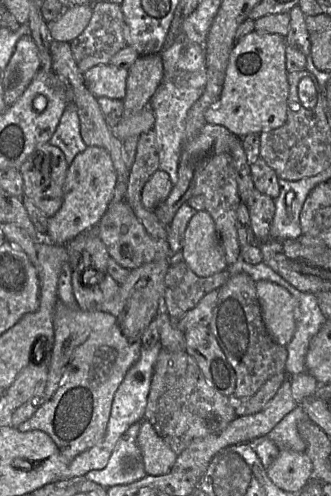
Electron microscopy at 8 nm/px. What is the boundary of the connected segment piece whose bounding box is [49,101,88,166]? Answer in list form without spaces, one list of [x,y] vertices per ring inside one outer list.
[[[68,101],[59,125],[49,143],[63,151],[69,166],[76,155],[88,147],[81,136],[78,109],[73,102]]]

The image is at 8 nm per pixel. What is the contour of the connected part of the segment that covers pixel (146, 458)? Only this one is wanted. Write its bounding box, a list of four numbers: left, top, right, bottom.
[137,419,178,475]

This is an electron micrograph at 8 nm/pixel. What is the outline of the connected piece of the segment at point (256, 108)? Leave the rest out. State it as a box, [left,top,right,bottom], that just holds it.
[205,30,289,138]

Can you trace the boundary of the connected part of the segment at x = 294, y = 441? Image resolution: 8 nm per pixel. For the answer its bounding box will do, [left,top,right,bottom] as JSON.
[267,405,309,452]

